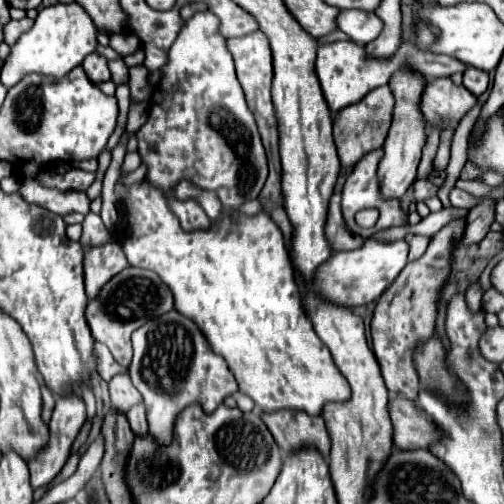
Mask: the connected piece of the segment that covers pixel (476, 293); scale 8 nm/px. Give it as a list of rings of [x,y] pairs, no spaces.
[[[472,283],[466,291],[466,305],[468,305],[468,311],[470,313],[478,313],[482,309],[482,289],[478,283]]]

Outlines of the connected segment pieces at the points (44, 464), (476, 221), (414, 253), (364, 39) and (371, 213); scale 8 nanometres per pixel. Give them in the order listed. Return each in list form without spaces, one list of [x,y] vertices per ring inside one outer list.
[[[74,391],[60,395],[58,401],[56,401],[56,409],[52,413],[52,419],[50,419],[50,443],[44,447],[44,451],[34,461],[28,463],[30,477],[32,477],[32,489],[38,489],[38,487],[50,483],[60,473],[60,469],[64,467],[64,463],[70,455],[70,447],[72,447],[80,427],[84,425],[84,421],[86,421],[86,403],[84,403],[84,399]]]
[[[482,199],[476,207],[472,207],[468,211],[466,233],[464,233],[464,241],[462,241],[464,245],[480,243],[484,239],[490,225],[494,223],[494,207],[496,207],[496,199]]]
[[[406,235],[404,241],[408,243],[410,251],[408,251],[408,261],[414,261],[418,257],[422,257],[422,253],[426,251],[428,243],[430,243],[430,237],[422,237],[422,235]]]
[[[362,9],[342,11],[338,17],[338,25],[340,25],[340,31],[344,31],[352,41],[360,45],[374,41],[384,27],[382,19],[376,13],[362,11]]]
[[[366,209],[359,211],[355,220],[363,228],[373,227],[378,219],[379,211],[377,209]]]

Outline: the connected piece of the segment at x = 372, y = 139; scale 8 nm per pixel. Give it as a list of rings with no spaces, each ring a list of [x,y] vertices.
[[[382,85],[382,87],[372,89],[360,103],[346,107],[344,111],[336,115],[334,139],[336,139],[338,157],[340,157],[342,167],[352,167],[364,153],[384,145],[384,139],[386,139],[386,133],[392,121],[392,109],[394,109],[394,97],[390,93],[390,87]]]

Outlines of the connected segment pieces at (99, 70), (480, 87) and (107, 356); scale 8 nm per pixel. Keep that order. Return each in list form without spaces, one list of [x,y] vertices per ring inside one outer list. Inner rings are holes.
[[[90,53],[84,61],[82,61],[82,67],[86,71],[86,75],[90,77],[90,81],[98,83],[98,81],[108,81],[110,79],[110,73],[108,73],[108,61],[106,57],[102,57],[100,53]]]
[[[474,67],[466,69],[464,87],[468,91],[472,91],[476,97],[480,97],[486,91],[486,87],[488,87],[488,73],[482,71],[482,69],[474,69]]]
[[[94,341],[94,357],[96,357],[96,371],[104,381],[110,381],[118,373],[126,373],[126,367],[114,361],[112,353],[106,349],[106,345]]]

